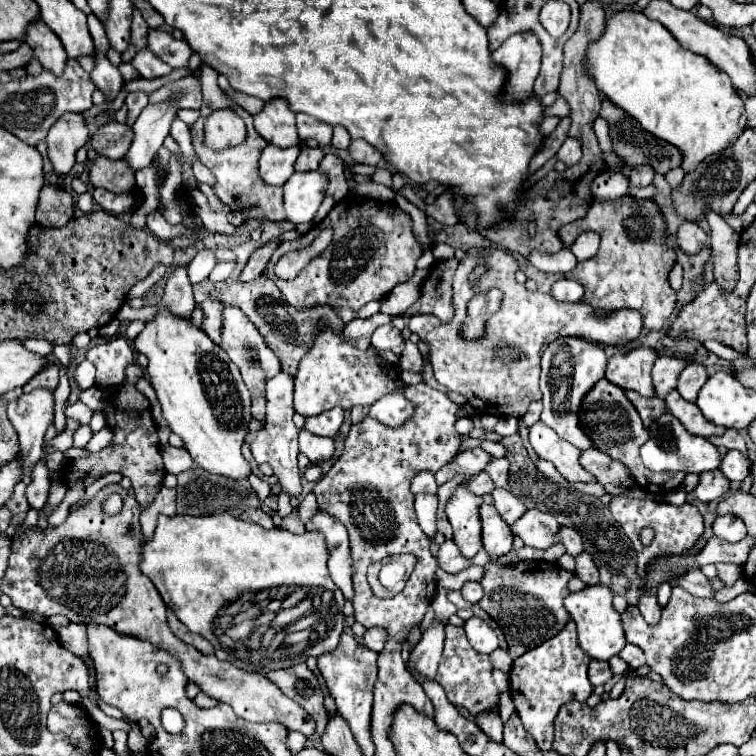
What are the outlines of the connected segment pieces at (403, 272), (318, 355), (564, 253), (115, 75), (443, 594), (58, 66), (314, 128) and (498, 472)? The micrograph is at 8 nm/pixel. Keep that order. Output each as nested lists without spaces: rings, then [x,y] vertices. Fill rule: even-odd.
[[[347,196],[333,206],[333,210],[319,222],[319,226],[315,226],[313,230],[309,230],[305,236],[301,236],[297,240],[283,242],[277,246],[275,254],[271,256],[271,262],[267,264],[267,276],[277,284],[277,288],[281,290],[287,304],[291,304],[295,308],[327,304],[327,306],[349,306],[349,308],[357,310],[371,300],[381,300],[397,284],[407,282],[413,276],[415,262],[423,254],[423,246],[417,242],[417,238],[413,234],[411,218],[403,212],[395,212],[393,204],[385,204],[383,210],[391,218],[393,226],[387,228],[381,224],[377,228],[371,222],[371,218],[377,214],[377,210],[379,208],[375,204],[371,206],[371,202],[365,204],[365,200],[361,200],[361,198]],[[327,226],[333,228],[333,242],[327,246],[327,250],[323,254],[319,254],[315,260],[311,260],[299,272],[299,276],[295,280],[283,282],[281,278],[277,278],[273,272],[277,260],[283,254],[287,254],[289,250],[311,244],[311,240],[315,238],[315,230],[319,232],[321,228],[327,228]]]
[[[325,326],[299,362],[295,374],[295,410],[307,418],[335,406],[371,406],[371,402],[383,398],[385,394],[393,394],[395,390],[403,392],[403,388],[405,382],[399,376],[399,368],[381,358],[373,346],[367,352],[361,352],[355,342],[343,336],[343,332],[335,332]]]
[[[563,248],[563,250],[559,250],[557,254],[551,254],[551,256],[547,256],[547,254],[539,254],[539,252],[533,252],[533,254],[529,256],[529,262],[531,262],[535,268],[543,270],[543,272],[565,274],[565,272],[569,272],[569,270],[575,268],[577,258],[571,254],[569,248]]]
[[[95,50],[93,58],[95,58],[95,68],[91,70],[91,80],[95,82],[95,86],[99,90],[103,90],[107,94],[107,100],[113,100],[123,84],[123,76],[119,74],[117,66],[113,66],[103,52]]]
[[[439,588],[437,590],[437,596],[433,598],[431,606],[433,606],[433,612],[435,612],[435,620],[437,622],[447,622],[449,616],[453,616],[457,612],[457,608],[447,600],[447,590],[445,588]]]
[[[37,18],[37,22],[31,22],[31,26],[27,26],[25,42],[33,48],[37,60],[43,64],[43,68],[51,70],[53,74],[63,72],[67,52],[63,50],[63,44],[59,42],[59,38],[55,38],[55,34],[51,34],[51,30],[47,30],[47,26],[45,26],[45,22],[41,22],[41,18]]]
[[[297,114],[297,130],[299,130],[301,140],[315,138],[319,142],[319,146],[327,146],[331,142],[331,134],[333,134],[331,126],[327,126],[325,122],[321,122],[309,114]]]
[[[491,458],[485,472],[491,476],[495,486],[507,488],[507,470],[509,470],[509,460],[507,458]]]

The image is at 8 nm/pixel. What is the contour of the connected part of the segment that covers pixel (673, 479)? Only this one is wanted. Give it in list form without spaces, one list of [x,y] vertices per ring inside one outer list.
[[[601,378],[587,392],[587,398],[583,398],[583,410],[579,410],[579,418],[585,434],[595,442],[595,448],[609,454],[617,462],[623,462],[627,470],[631,470],[631,476],[635,478],[637,486],[641,486],[645,492],[651,492],[651,494],[661,494],[663,490],[669,492],[683,482],[685,478],[683,472],[655,474],[643,466],[639,458],[639,446],[649,438],[649,432],[645,430],[635,406],[631,406],[631,402],[625,398],[625,390],[615,386],[613,382],[607,382],[607,378]]]

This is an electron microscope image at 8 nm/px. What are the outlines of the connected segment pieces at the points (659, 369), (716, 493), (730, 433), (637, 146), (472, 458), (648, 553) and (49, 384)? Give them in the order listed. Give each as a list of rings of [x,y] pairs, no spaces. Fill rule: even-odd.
[[[659,356],[655,360],[651,378],[653,378],[657,398],[665,398],[667,392],[671,392],[677,386],[677,376],[685,366],[687,366],[686,361],[681,358],[673,358],[673,356]]]
[[[709,470],[699,476],[699,486],[695,486],[693,496],[701,502],[719,500],[729,492],[729,480],[719,470]]]
[[[727,430],[723,436],[719,438],[707,438],[711,444],[715,446],[723,446],[723,448],[735,448],[739,452],[743,452],[747,456],[747,448],[745,448],[745,436],[739,430]]]
[[[603,98],[603,108],[601,108],[601,118],[609,122],[611,128],[611,138],[613,138],[613,152],[627,164],[627,166],[639,166],[639,164],[649,164],[657,174],[667,174],[669,170],[681,166],[683,154],[669,142],[645,132],[639,122],[635,122],[629,114],[625,114],[621,108],[611,104],[607,98]]]
[[[473,448],[473,450],[463,450],[457,452],[453,462],[447,462],[435,476],[437,476],[437,484],[443,486],[447,480],[451,480],[457,474],[465,474],[465,476],[473,476],[479,474],[481,470],[485,470],[485,464],[489,462],[489,454],[483,448]]]
[[[613,498],[609,502],[609,510],[613,518],[621,524],[629,540],[633,542],[633,548],[637,550],[637,564],[643,568],[649,564],[655,556],[665,556],[665,554],[681,554],[689,550],[699,536],[703,534],[703,516],[697,510],[695,504],[685,502],[683,506],[673,506],[673,504],[663,504],[663,502],[651,502],[651,500],[639,500],[639,498]],[[643,528],[653,528],[655,530],[655,540],[649,546],[643,546],[639,540],[639,534]]]
[[[55,364],[47,366],[47,370],[41,370],[39,374],[35,374],[35,378],[31,378],[31,382],[27,382],[27,386],[23,386],[23,392],[31,392],[35,388],[49,388],[55,390],[59,382],[59,370]]]

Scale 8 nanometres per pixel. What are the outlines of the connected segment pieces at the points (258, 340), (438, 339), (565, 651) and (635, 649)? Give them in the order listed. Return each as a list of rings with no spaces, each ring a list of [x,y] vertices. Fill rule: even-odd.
[[[223,304],[221,348],[229,354],[231,362],[239,368],[243,382],[251,392],[251,414],[253,414],[253,418],[263,422],[263,418],[265,418],[265,382],[281,372],[281,364],[279,364],[279,358],[273,354],[273,350],[267,348],[263,336],[255,328],[255,324],[241,312],[239,306]]]
[[[469,248],[467,256],[459,262],[455,278],[453,278],[453,302],[455,302],[455,318],[449,324],[441,324],[435,316],[431,314],[415,314],[409,320],[409,330],[415,332],[423,342],[429,344],[431,350],[431,364],[437,376],[437,382],[447,386],[453,392],[459,392],[467,398],[467,404],[473,406],[479,412],[479,404],[483,404],[491,412],[479,412],[479,414],[493,414],[493,416],[507,416],[507,418],[521,418],[529,404],[535,400],[541,400],[541,390],[539,390],[539,372],[541,372],[541,348],[543,344],[553,342],[559,336],[581,336],[589,338],[601,344],[627,344],[635,340],[641,332],[641,314],[637,310],[617,310],[615,314],[609,314],[607,318],[597,318],[591,310],[589,304],[577,302],[577,304],[567,304],[567,302],[555,302],[549,294],[541,292],[529,292],[525,290],[523,284],[515,282],[515,272],[517,272],[517,260],[507,254],[501,248]],[[475,266],[483,266],[485,272],[481,278],[471,280],[471,274]],[[497,288],[503,292],[503,302],[499,312],[495,312],[487,320],[487,338],[483,342],[467,342],[467,338],[459,338],[459,326],[463,324],[463,318],[467,316],[467,302],[475,294],[487,294],[487,290]]]
[[[569,620],[563,632],[559,632],[555,638],[543,642],[541,646],[529,650],[513,662],[509,674],[511,698],[515,702],[517,714],[523,720],[525,730],[535,738],[541,750],[551,750],[553,720],[559,708],[569,700],[585,702],[593,692],[593,686],[587,680],[589,660],[591,658],[587,658],[587,654],[579,650],[579,642],[575,638],[575,622]]]
[[[627,644],[627,646],[619,652],[619,656],[621,656],[633,670],[645,666],[645,654],[643,654],[643,650],[641,650],[639,646],[635,646],[635,644]]]

